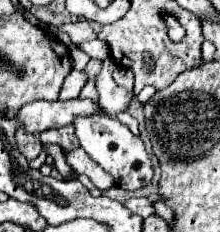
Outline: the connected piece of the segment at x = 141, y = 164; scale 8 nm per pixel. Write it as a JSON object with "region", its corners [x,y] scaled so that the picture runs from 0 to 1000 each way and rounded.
{"region":[[[423,496],[423,504],[359,504],[341,522],[341,582],[368,634],[395,651],[414,685],[432,685],[486,746],[514,754],[532,806],[577,823],[623,823],[695,780],[695,711],[650,634],[650,608],[614,591],[559,530],[505,513],[486,496]]]}

